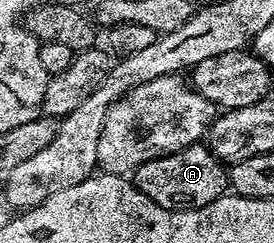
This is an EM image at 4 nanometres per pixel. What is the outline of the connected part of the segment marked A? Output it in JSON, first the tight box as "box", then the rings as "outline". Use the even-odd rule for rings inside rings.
{"box":[132,144,228,210],"outline":[[[195,144],[188,148],[180,148],[180,152],[150,156],[150,159],[139,161],[132,172],[132,181],[136,189],[144,192],[148,200],[160,204],[160,208],[169,210],[195,210],[204,208],[204,204],[212,204],[228,190],[228,170],[220,159],[211,152],[209,145]]]}

